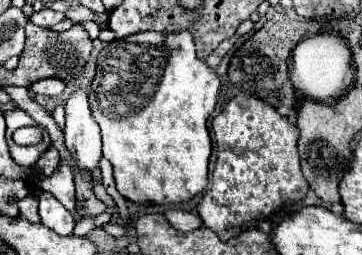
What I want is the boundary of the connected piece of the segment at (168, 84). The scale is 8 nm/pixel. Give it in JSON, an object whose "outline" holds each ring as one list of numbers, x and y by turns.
{"outline":[[178,31,178,33,134,33,128,35,124,39,114,39,110,43,104,43,102,51,96,57,96,75,94,81,90,85,90,107,92,107,92,115,96,119,96,123,102,129,102,151,104,157,112,163,114,169,114,181,116,181,116,189,130,201,152,201,158,205,166,205,166,203,182,203,182,201,190,201,196,193,200,193,206,183,208,183,208,159,210,159,210,151,212,151,212,143,210,143,210,135,208,135,208,117,216,107,216,99,220,93,222,81,220,77,214,73,212,67,208,67,208,63,204,59,200,59,196,55,196,47,194,47,194,37,190,31]]}

